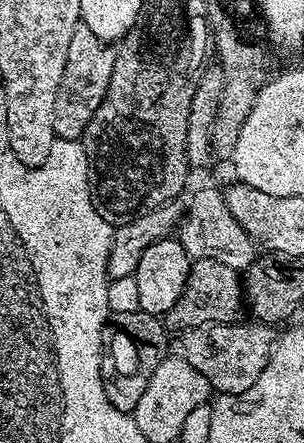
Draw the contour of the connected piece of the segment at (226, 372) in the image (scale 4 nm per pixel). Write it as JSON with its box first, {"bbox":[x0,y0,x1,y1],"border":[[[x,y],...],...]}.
{"bbox":[172,322,276,396],"border":[[[249,322],[242,324],[201,324],[177,333],[172,340],[173,355],[184,358],[192,370],[198,370],[208,378],[211,389],[224,396],[244,394],[260,378],[264,366],[268,366],[274,353],[276,332],[269,324]]]}

